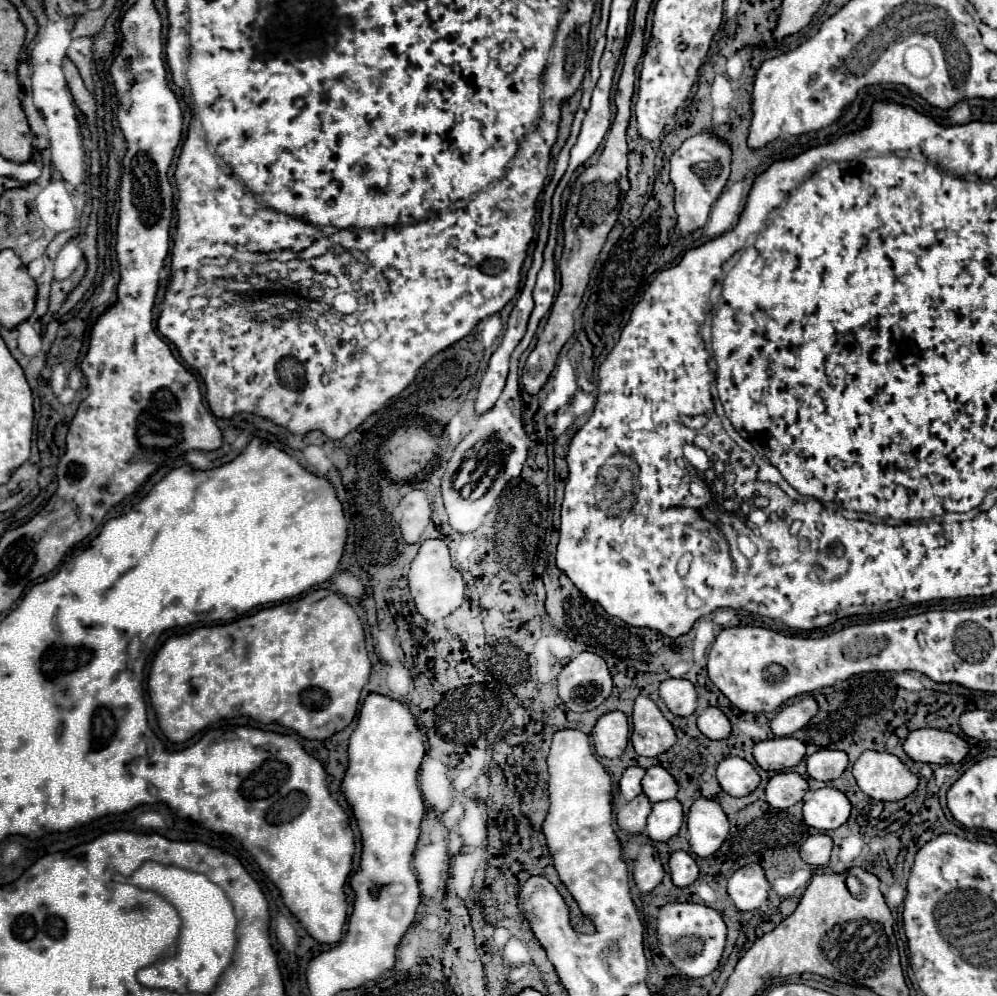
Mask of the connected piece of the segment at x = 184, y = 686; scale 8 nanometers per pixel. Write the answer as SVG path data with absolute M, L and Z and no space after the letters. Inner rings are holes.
M317 589L301 599L259 609L255 615L233 623L199 627L191 633L169 637L151 663L149 697L157 711L159 727L173 743L191 739L217 719L239 715L261 723L279 723L305 739L327 739L353 721L369 673L371 661L359 615L341 595Z

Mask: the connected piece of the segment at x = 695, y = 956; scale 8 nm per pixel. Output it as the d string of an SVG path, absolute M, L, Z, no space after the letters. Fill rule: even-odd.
M667 903L659 911L657 919L657 939L661 953L687 977L709 975L723 955L727 937L727 925L719 911L699 905L699 903Z

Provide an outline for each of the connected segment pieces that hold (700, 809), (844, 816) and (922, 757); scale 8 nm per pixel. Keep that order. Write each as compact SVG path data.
M699 797L693 801L689 817L689 843L699 857L713 855L729 835L729 819L721 805L713 799Z
M823 787L807 795L803 803L803 819L807 825L819 831L831 831L841 827L851 815L851 801L845 793Z
M917 729L909 733L903 743L905 753L919 763L959 763L971 751L971 745L951 731L941 729Z

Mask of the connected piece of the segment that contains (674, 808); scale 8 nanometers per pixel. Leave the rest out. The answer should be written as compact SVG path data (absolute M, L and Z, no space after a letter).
M679 799L659 801L653 805L645 833L653 841L667 841L679 833L681 823L683 823L683 807Z

